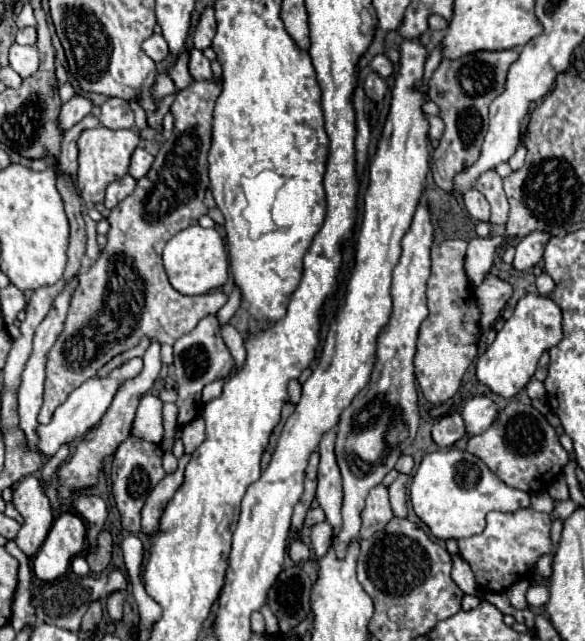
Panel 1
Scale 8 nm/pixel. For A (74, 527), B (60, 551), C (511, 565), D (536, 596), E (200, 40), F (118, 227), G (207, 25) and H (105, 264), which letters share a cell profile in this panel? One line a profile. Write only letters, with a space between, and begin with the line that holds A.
A B
C
D
E G
F H

